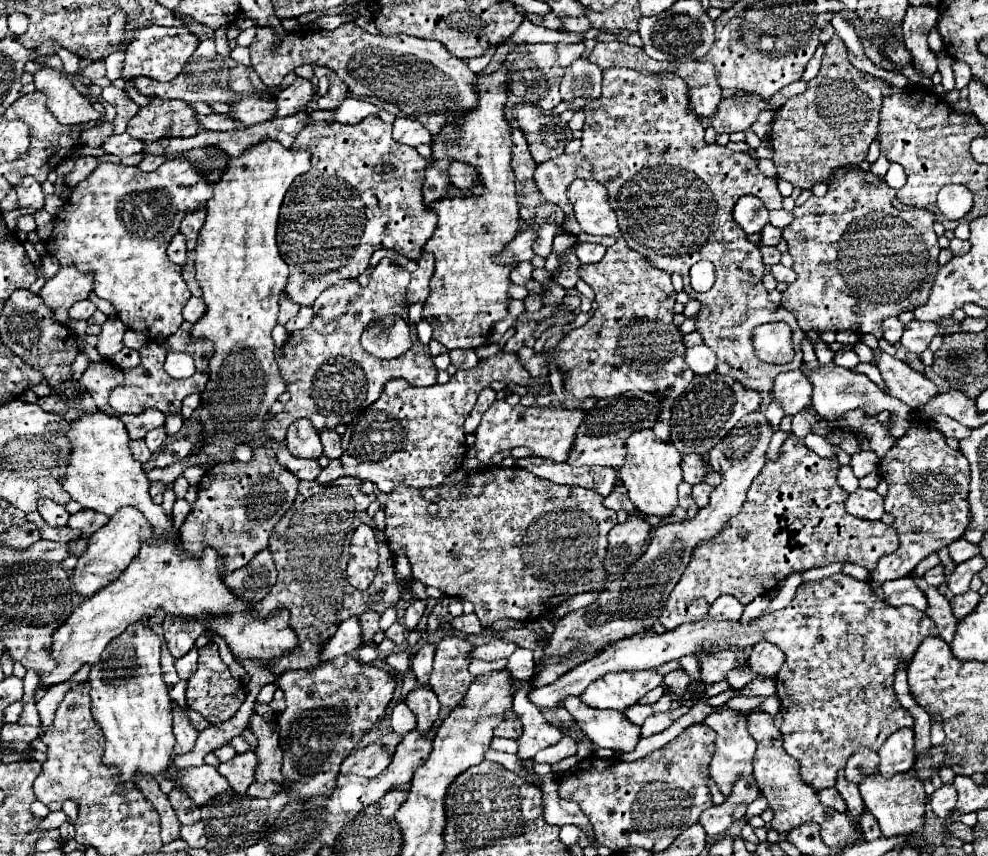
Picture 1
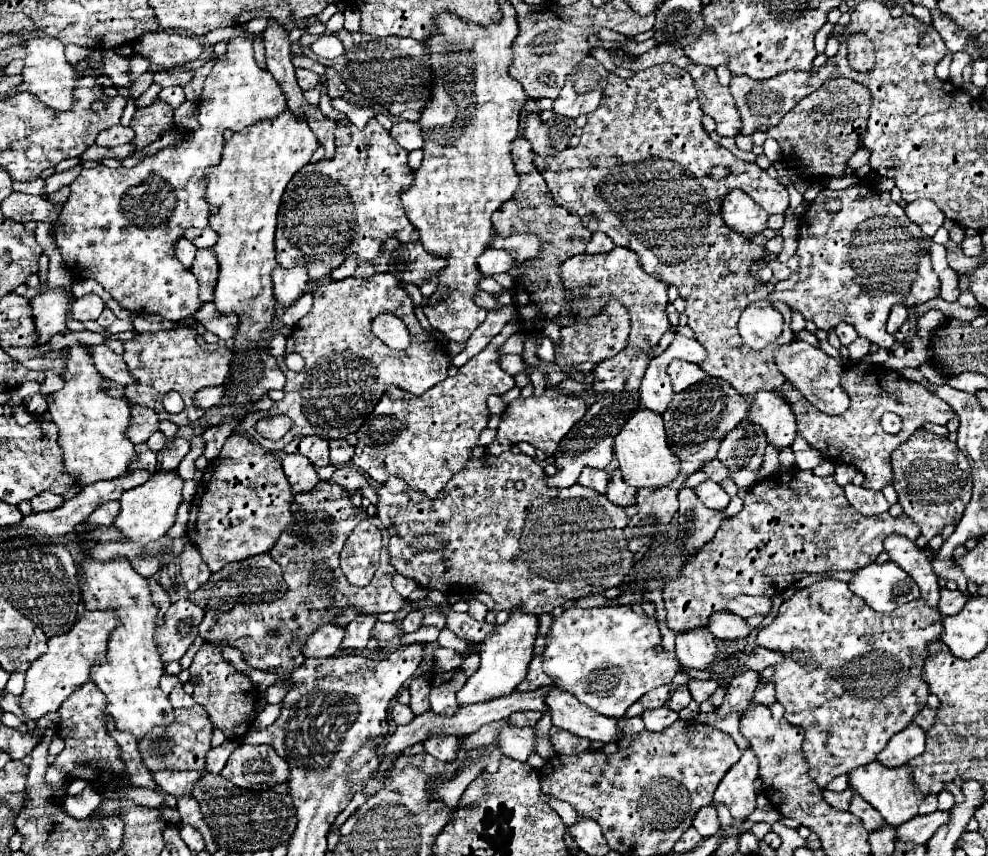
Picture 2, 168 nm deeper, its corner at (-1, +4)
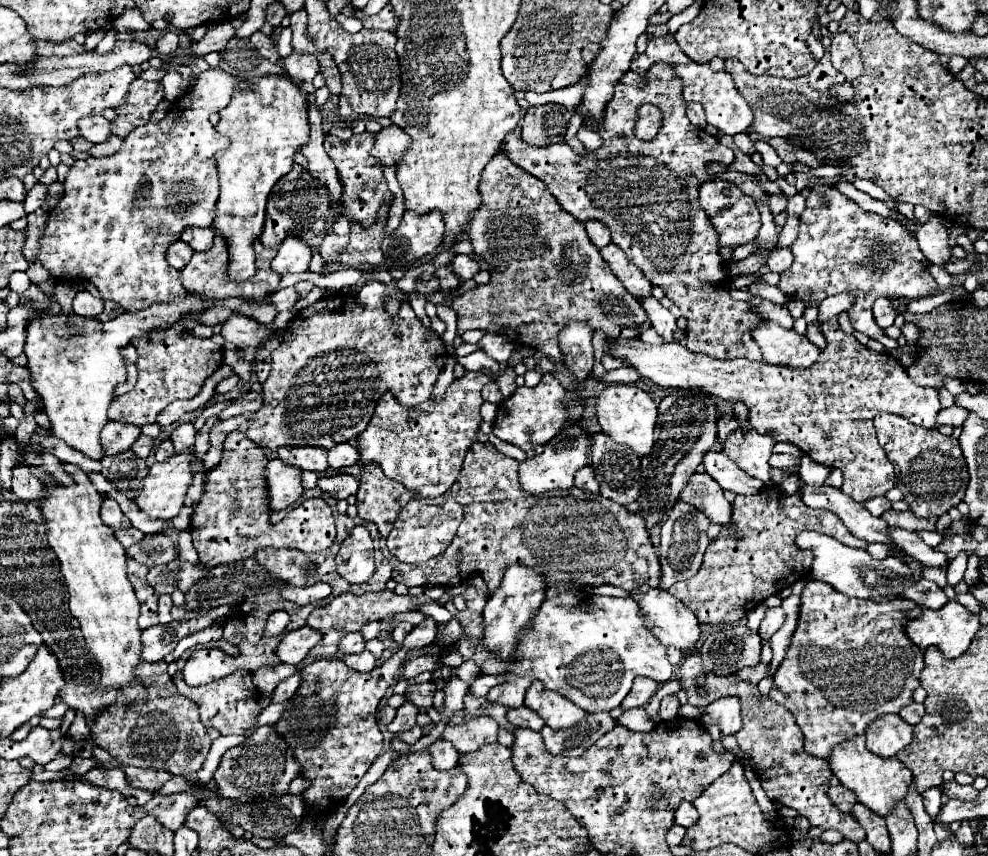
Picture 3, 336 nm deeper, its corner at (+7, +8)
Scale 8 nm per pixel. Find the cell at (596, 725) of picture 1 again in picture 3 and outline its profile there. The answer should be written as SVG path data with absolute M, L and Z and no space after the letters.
M535 681L527 689L525 705L537 711L543 721L557 731L569 729L587 717L587 713L581 711L581 707L577 707L571 699L565 699L565 695L557 695L555 691L545 689L541 681Z

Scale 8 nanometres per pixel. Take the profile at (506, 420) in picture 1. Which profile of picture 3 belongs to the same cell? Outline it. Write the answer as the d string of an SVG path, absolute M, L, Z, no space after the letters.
M543 373L539 385L535 387L525 387L525 385L517 387L517 391L499 405L499 411L493 423L493 433L503 441L521 447L523 451L531 451L539 445L545 445L565 425L567 409L561 401L565 393L567 393L565 387L551 373Z

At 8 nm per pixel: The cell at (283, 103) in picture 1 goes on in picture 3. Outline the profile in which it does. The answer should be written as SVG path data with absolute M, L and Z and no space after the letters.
M293 51L287 59L283 59L283 65L289 77L295 79L295 83L313 81L313 77L319 73L319 61L309 53Z

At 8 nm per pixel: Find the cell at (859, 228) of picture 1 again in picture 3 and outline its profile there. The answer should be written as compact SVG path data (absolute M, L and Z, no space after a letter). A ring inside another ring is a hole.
M815 185L811 189L811 195L807 197L807 209L799 217L799 235L791 245L793 253L793 265L781 273L779 289L793 299L799 299L805 303L805 307L819 307L821 301L829 295L837 293L849 293L853 295L853 305L849 307L849 321L855 331L861 331L869 335L871 339L877 339L885 349L895 349L897 341L887 337L881 327L877 327L873 319L873 301L877 297L889 297L889 299L905 299L905 301L915 301L921 297L929 297L937 293L937 281L929 273L929 259L921 253L915 235L911 235L899 221L881 217L877 213L863 211L857 203L841 195L835 187L831 185ZM827 197L829 205L823 207L821 199Z

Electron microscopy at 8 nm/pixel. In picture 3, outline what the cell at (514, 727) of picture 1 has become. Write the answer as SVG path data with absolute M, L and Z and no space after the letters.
M517 707L517 709L509 709L507 711L507 719L509 723L513 723L515 727L529 727L533 731L541 731L541 727L545 725L545 721L529 707Z

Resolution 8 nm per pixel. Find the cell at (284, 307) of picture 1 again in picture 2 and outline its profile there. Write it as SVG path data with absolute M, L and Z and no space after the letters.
M277 267L271 275L273 287L275 287L275 299L279 305L289 307L295 299L299 299L309 283L307 267Z

